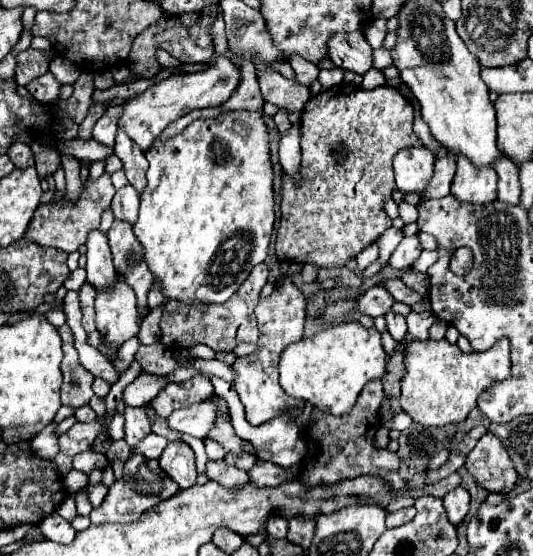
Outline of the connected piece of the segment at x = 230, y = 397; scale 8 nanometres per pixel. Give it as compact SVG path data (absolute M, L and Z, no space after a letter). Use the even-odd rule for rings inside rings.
M217 376L211 378L211 384L215 386L215 394L221 396L221 398L225 398L225 402L227 402L235 434L241 440L249 440L249 444L255 448L259 460L269 460L269 462L273 462L277 466L293 466L293 464L301 462L301 458L305 456L305 436L297 428L297 424L295 424L293 418L287 418L287 414L285 414L285 416L277 416L271 422L265 422L261 426L251 426L245 420L245 410L243 410L243 404L241 404L241 400L239 400L239 396L235 392L235 384L233 382L225 382L225 380L217 378Z

